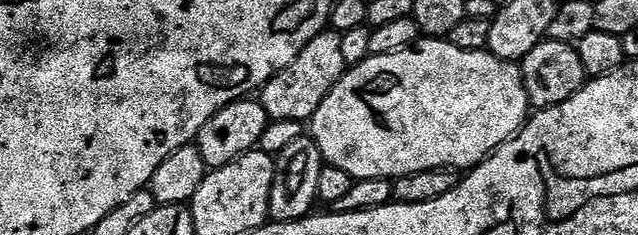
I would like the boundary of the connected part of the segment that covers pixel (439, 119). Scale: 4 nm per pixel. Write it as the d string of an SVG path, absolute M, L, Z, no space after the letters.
M423 36L408 49L398 50L392 54L372 54L361 64L350 67L342 80L331 89L329 96L325 96L321 108L317 108L315 117L310 119L309 134L319 145L326 165L341 168L345 172L349 172L349 176L356 180L360 178L390 178L394 180L426 170L470 171L483 163L486 158L491 157L509 139L514 138L527 125L532 110L531 97L527 94L527 84L523 79L523 71L516 63L501 60L496 54L487 50L457 48L457 44L453 44L447 38Z

